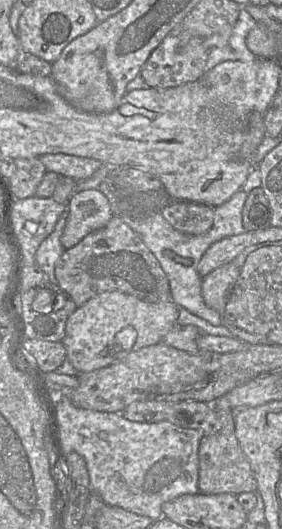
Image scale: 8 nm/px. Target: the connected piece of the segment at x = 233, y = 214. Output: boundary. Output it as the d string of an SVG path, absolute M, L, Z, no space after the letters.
M239 190L224 204L214 208L214 242L228 236L239 235L246 230L242 224L242 210L249 193Z

